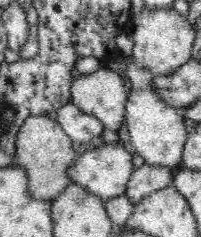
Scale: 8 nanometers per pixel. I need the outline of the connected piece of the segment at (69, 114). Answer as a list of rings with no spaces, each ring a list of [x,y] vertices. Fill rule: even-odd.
[[[72,102],[56,110],[56,117],[58,124],[72,141],[88,144],[90,140],[100,137],[105,131],[98,118],[84,113]]]

